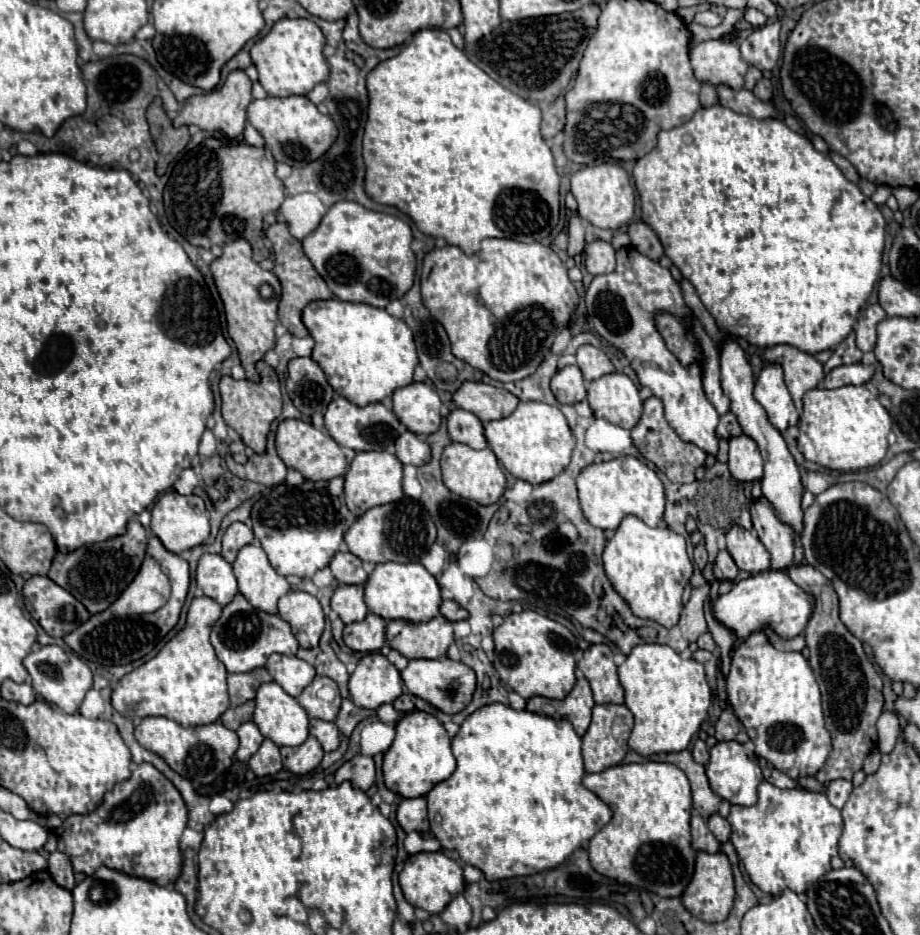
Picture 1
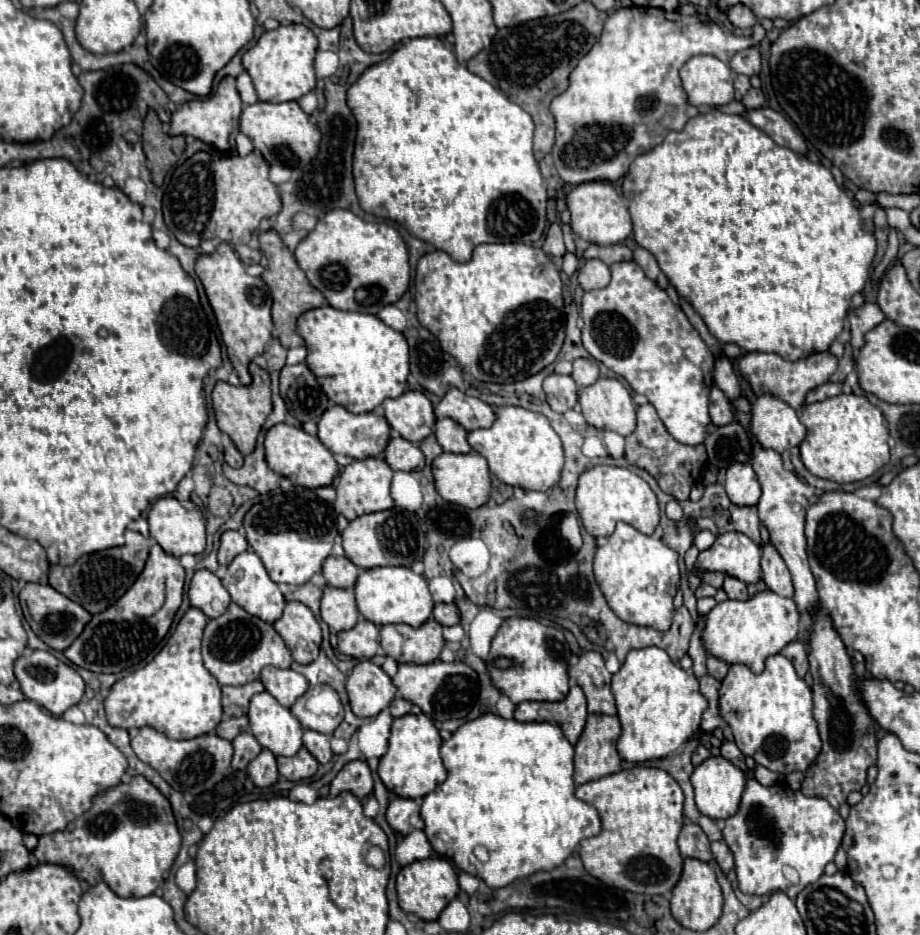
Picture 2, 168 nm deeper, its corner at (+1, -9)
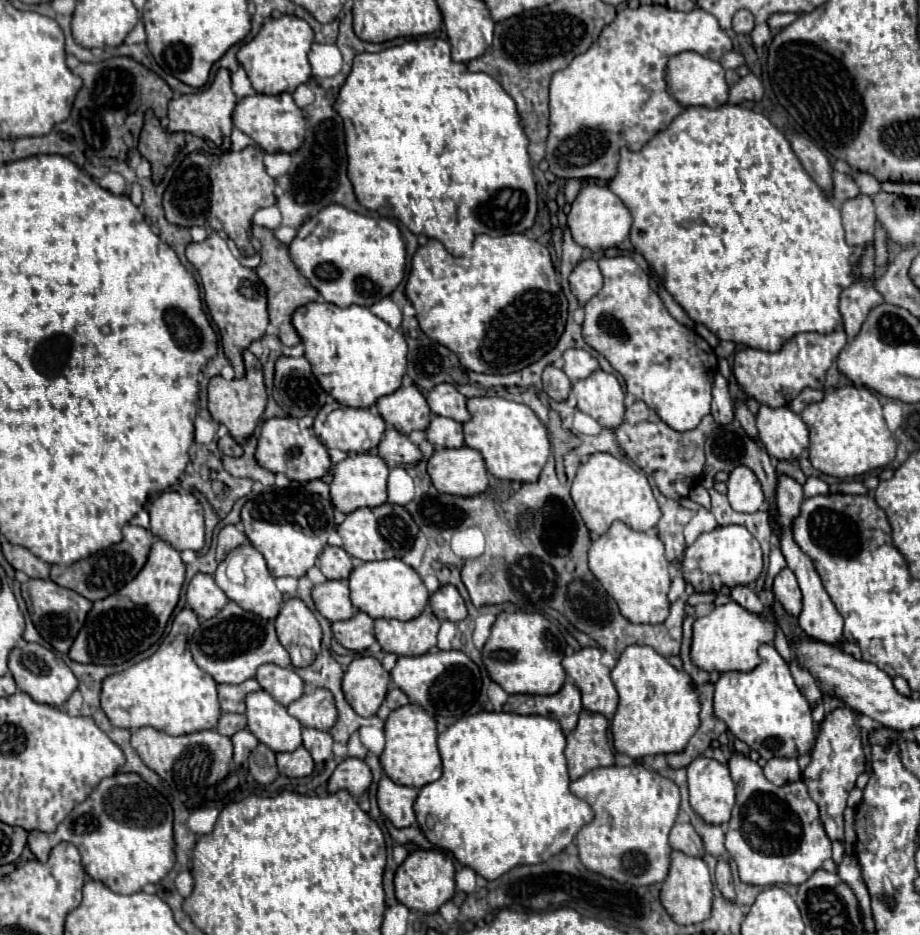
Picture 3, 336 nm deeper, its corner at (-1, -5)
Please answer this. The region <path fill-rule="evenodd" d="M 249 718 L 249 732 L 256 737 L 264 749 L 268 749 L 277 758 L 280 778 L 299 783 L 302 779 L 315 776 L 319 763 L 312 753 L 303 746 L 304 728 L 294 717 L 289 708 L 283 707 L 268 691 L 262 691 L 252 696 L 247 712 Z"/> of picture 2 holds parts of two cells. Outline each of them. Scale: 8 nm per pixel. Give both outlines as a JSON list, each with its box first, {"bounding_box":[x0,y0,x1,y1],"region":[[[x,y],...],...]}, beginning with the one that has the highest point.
[{"bounding_box":[247,691,305,758],"region":[[[268,691],[252,696],[247,716],[249,732],[276,758],[292,757],[303,746],[305,729],[300,721]]]},{"bounding_box":[277,746,319,783],"region":[[[302,746],[292,757],[278,756],[277,767],[280,778],[299,783],[302,779],[315,776],[319,763],[312,753]]]}]

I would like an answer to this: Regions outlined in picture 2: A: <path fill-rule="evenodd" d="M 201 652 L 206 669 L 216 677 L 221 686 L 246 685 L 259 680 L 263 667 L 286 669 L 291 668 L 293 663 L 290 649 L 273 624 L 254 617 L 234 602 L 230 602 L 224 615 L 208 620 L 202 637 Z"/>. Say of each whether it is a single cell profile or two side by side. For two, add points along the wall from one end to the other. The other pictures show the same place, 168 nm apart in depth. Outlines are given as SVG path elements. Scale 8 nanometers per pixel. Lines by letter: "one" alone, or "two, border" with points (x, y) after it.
A: one

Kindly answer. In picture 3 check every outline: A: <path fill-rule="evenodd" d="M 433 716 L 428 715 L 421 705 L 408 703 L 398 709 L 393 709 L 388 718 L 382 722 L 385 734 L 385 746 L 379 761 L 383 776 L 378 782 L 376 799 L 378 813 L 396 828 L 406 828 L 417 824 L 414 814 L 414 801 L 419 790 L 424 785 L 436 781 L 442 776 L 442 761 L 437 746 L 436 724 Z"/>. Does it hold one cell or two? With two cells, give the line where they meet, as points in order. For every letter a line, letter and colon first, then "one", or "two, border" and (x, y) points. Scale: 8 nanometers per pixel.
A: two, border (383, 774), (399, 784), (413, 786), (418, 790)

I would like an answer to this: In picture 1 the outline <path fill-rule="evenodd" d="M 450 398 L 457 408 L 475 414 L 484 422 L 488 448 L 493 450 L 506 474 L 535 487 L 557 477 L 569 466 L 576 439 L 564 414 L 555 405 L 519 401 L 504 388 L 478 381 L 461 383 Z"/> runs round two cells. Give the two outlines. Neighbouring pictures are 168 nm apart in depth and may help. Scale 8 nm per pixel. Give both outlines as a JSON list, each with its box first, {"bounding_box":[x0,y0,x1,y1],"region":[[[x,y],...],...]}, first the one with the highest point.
[{"bounding_box":[450,381,519,423],"region":[[[478,381],[461,383],[450,398],[457,408],[475,414],[484,423],[509,416],[519,405],[512,392]]]},{"bounding_box":[484,401,576,487],"region":[[[519,401],[519,405],[509,416],[484,423],[484,434],[488,448],[493,450],[505,473],[512,474],[516,479],[525,480],[534,487],[557,477],[567,469],[576,444],[571,427],[561,410],[555,405],[536,401]]]}]

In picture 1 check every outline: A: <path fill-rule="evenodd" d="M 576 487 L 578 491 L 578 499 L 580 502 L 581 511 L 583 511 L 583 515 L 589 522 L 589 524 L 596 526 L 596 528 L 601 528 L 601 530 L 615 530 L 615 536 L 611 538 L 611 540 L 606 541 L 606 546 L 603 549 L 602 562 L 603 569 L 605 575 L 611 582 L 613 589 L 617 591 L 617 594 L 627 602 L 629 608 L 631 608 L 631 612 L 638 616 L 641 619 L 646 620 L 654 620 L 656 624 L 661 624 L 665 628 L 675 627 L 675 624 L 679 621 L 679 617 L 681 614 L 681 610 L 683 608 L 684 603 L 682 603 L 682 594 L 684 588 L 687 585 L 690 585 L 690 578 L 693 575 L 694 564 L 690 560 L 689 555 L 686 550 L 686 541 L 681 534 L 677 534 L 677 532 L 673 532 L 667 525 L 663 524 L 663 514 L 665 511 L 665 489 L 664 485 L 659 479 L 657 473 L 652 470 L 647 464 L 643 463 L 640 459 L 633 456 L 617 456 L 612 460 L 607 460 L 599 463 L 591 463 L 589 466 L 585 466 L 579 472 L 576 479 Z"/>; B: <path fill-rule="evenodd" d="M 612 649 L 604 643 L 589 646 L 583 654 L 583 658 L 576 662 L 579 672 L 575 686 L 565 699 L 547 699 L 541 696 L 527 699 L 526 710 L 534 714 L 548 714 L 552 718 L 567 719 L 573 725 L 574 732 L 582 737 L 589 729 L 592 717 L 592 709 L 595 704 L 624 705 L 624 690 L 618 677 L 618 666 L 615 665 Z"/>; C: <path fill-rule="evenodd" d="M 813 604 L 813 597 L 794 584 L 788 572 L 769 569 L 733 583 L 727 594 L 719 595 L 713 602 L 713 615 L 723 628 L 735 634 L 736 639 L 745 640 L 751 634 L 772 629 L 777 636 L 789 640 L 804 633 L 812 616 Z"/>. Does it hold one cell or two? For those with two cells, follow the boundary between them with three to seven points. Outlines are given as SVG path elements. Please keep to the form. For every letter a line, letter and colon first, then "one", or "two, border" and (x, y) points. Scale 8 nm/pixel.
A: two, border (662, 524), (651, 527), (636, 515), (627, 514), (615, 529)
B: two, border (580, 675), (588, 681), (595, 703)
C: one

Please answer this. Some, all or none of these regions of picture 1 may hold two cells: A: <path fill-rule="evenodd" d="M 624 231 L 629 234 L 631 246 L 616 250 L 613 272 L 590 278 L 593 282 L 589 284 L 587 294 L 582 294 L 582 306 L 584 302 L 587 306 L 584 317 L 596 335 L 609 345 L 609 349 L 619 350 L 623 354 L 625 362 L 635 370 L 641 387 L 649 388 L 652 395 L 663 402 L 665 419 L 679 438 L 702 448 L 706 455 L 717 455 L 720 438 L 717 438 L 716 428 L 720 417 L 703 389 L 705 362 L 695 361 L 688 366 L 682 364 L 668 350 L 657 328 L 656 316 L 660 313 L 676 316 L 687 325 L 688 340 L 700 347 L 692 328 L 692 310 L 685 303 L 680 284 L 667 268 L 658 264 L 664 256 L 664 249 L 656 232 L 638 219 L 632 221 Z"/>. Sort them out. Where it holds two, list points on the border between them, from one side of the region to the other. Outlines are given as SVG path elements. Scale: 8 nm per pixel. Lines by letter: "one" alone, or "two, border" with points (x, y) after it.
A: two, border (631, 246), (644, 255), (657, 263)

